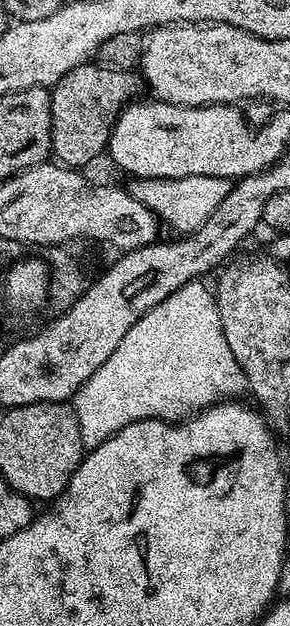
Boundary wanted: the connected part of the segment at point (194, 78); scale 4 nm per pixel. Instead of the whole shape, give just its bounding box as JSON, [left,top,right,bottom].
[140,24,274,108]

